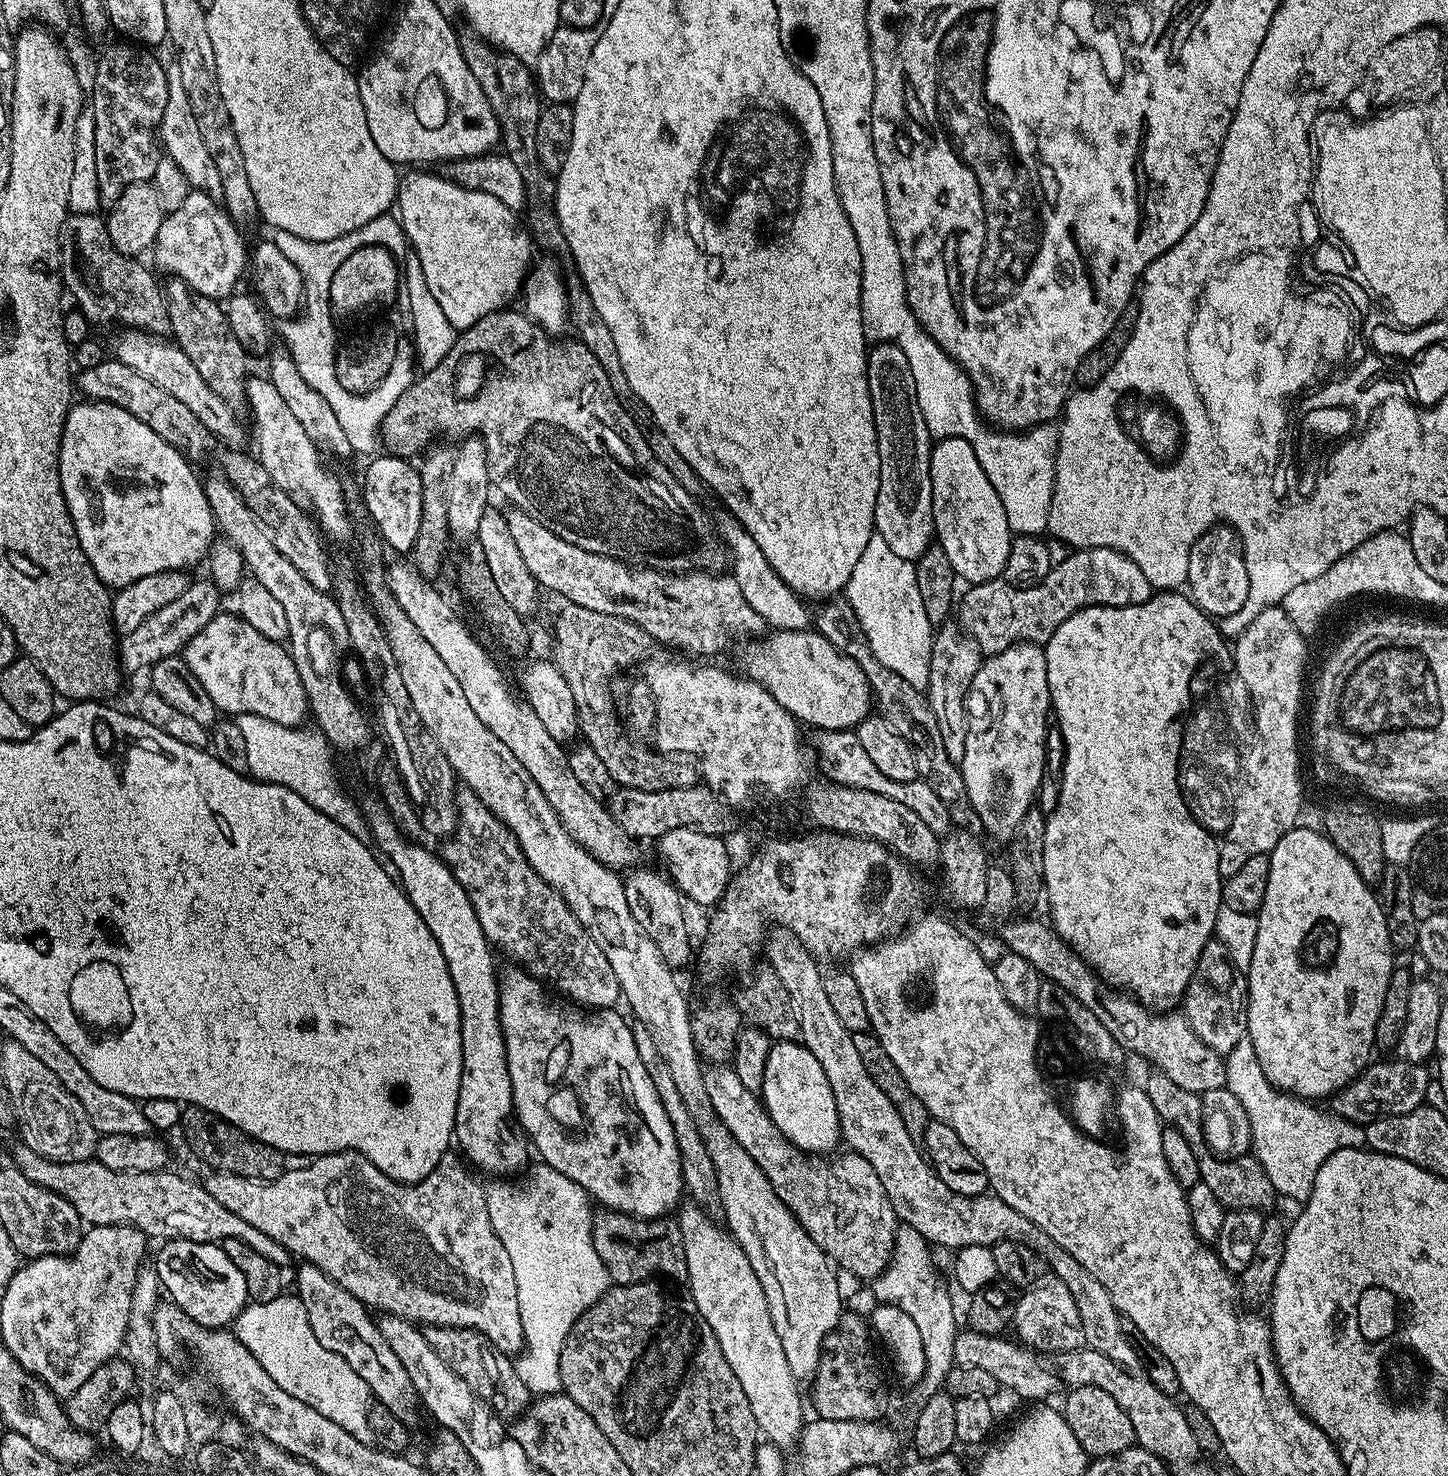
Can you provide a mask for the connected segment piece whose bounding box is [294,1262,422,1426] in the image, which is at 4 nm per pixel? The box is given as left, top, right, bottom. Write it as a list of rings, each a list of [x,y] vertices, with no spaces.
[[[307,1262],[299,1266],[301,1268],[296,1272],[294,1292],[300,1297],[306,1318],[310,1318],[310,1330],[314,1330],[314,1338],[318,1338],[326,1350],[334,1350],[343,1360],[350,1362],[350,1370],[354,1370],[354,1374],[358,1374],[358,1378],[368,1384],[369,1393],[375,1400],[382,1402],[390,1414],[409,1426],[415,1425],[416,1415],[422,1412],[420,1395],[414,1388],[414,1382],[410,1382],[406,1366],[402,1366],[400,1359],[386,1344],[369,1309],[358,1298],[354,1298],[350,1290],[338,1286],[338,1282],[331,1280],[318,1266]]]

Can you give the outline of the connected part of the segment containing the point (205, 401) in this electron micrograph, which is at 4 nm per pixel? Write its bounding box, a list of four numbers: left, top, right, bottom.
[114,329,249,450]

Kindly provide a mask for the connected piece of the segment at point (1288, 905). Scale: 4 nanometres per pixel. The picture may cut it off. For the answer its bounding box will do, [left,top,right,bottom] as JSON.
[1246,826,1394,1102]

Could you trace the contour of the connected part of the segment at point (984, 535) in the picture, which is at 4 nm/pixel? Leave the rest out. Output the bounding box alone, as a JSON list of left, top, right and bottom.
[930,438,1012,585]

